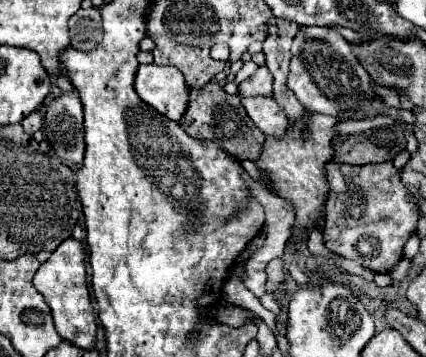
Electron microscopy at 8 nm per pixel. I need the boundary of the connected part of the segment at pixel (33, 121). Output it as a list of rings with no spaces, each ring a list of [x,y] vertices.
[[[35,110],[33,114],[29,114],[23,122],[21,122],[21,126],[23,126],[23,130],[27,132],[27,134],[35,134],[39,128],[41,128],[41,114]]]

